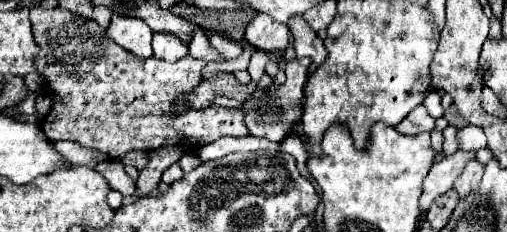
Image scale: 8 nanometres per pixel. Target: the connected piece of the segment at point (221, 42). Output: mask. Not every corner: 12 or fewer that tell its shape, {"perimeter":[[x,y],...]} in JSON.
{"perimeter":[[210,35],[210,45],[228,61],[242,53],[242,45],[222,37]]}

